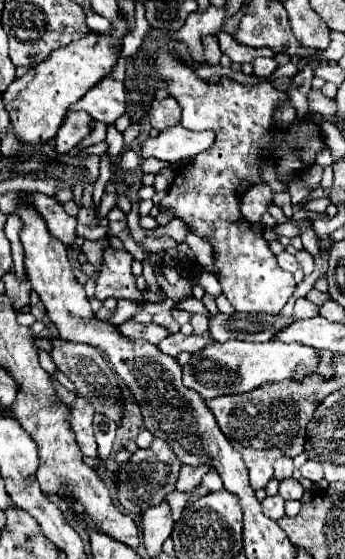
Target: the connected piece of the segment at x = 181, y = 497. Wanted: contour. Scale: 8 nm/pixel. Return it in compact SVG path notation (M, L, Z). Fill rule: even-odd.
M176 490L168 494L168 502L170 502L170 508L172 508L174 520L180 518L182 510L186 507L186 500L188 500L188 494L182 494L182 492L176 492Z

